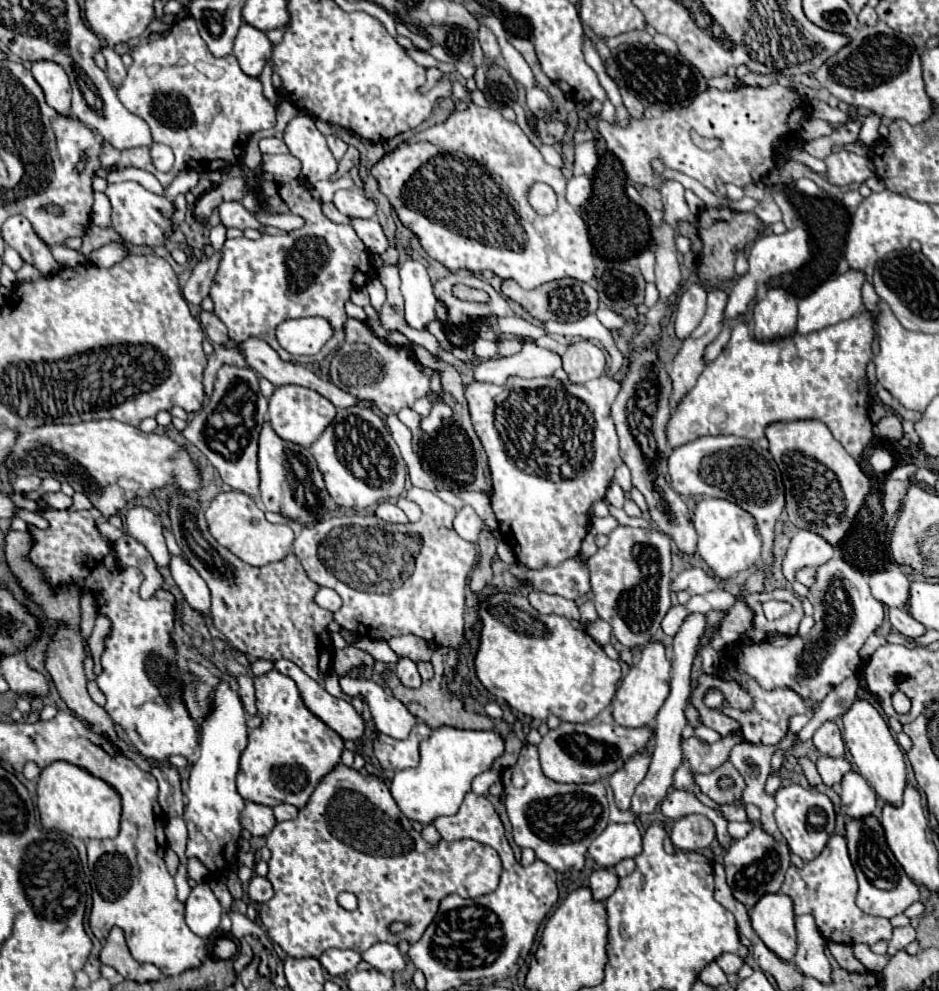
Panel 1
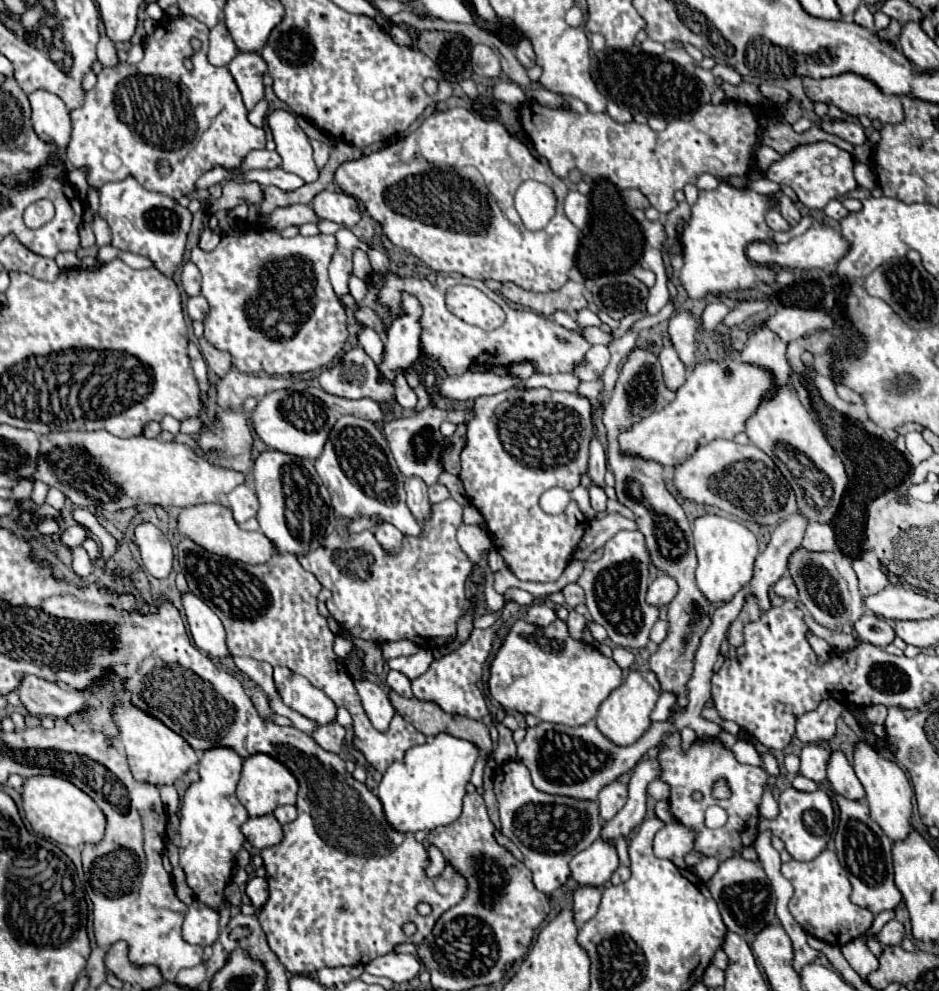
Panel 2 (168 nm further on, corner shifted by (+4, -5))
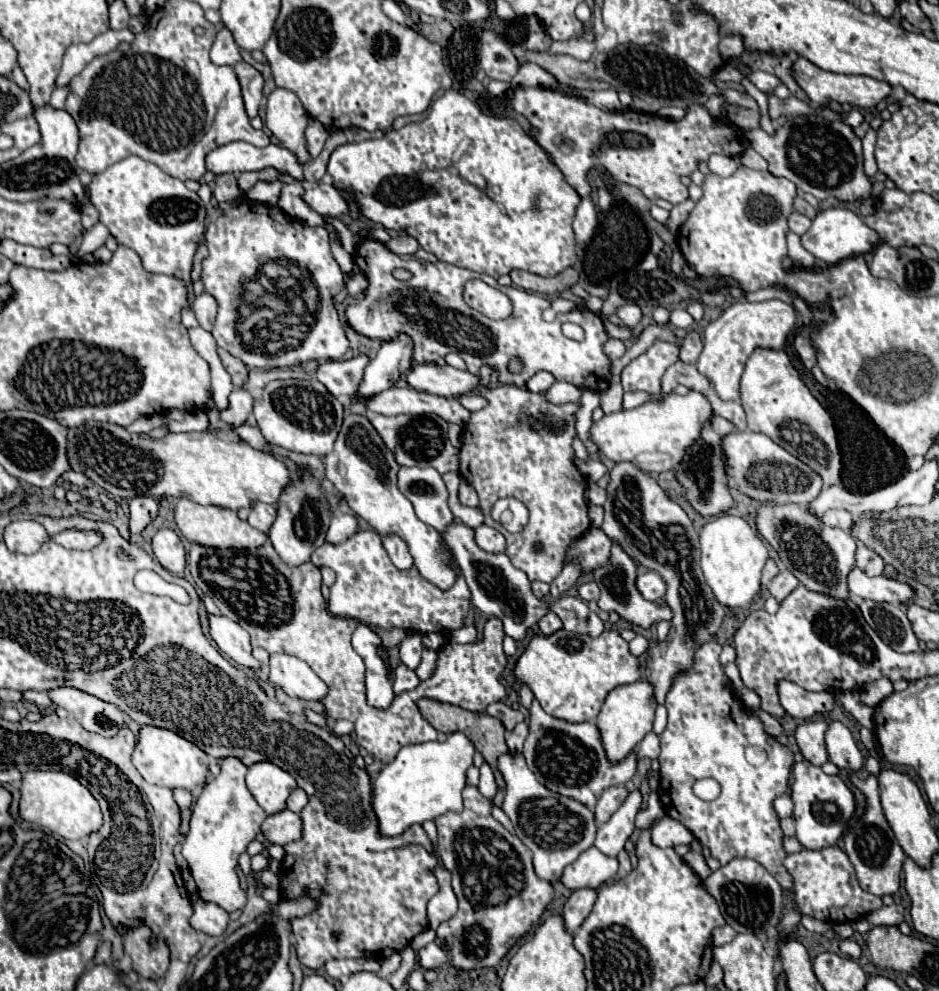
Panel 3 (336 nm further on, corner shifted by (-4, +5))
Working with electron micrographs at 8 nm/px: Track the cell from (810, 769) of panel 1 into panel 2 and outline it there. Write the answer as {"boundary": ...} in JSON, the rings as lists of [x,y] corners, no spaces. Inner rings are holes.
{"boundary":[[[836,794],[834,796],[839,806],[839,824],[835,834],[835,852],[839,856],[841,866],[847,870],[849,882],[853,886],[851,902],[871,910],[873,914],[895,910],[895,906],[903,900],[899,888],[893,882],[893,862],[891,862],[891,840],[883,834],[881,826],[869,816],[867,802],[851,802]]]}

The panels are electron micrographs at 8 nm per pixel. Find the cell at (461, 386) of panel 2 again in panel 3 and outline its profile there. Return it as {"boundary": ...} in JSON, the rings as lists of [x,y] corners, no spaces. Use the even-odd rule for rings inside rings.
{"boundary":[[[413,364],[403,380],[419,392],[451,398],[467,394],[471,388],[479,384],[479,376],[467,370],[463,372],[451,366],[437,366],[437,364]]]}

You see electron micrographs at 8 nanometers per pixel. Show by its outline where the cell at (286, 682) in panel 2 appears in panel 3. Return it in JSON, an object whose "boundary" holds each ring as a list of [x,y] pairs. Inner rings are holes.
{"boundary":[[[291,654],[269,656],[269,680],[273,686],[283,688],[285,694],[301,700],[321,700],[327,694],[327,686],[309,664]]]}

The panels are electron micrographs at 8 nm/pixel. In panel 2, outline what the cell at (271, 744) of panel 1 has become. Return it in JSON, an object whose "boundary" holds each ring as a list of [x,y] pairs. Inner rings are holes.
{"boundary":[[[259,752],[259,754],[251,754],[243,760],[241,780],[237,784],[237,798],[247,808],[249,816],[271,814],[281,804],[295,804],[297,792],[299,792],[299,782],[295,778],[295,774],[285,764],[275,760],[273,756]]]}

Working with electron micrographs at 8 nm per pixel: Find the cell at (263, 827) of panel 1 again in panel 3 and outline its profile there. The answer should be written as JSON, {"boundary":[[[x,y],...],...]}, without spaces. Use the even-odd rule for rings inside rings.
{"boundary":[[[283,810],[283,812],[277,812],[273,816],[267,816],[261,830],[271,844],[281,844],[281,846],[295,842],[303,836],[301,816],[291,812],[291,810]]]}

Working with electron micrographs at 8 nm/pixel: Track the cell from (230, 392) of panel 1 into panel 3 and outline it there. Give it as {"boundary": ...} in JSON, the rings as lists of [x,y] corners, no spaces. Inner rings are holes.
{"boundary":[[[255,504],[255,508],[249,514],[249,524],[265,534],[269,534],[269,528],[273,526],[277,518],[277,510],[271,508],[269,504]]]}

